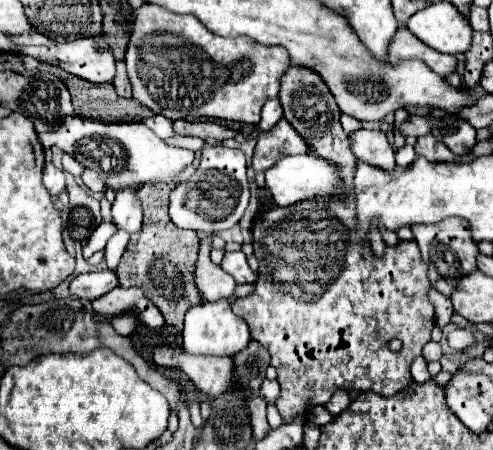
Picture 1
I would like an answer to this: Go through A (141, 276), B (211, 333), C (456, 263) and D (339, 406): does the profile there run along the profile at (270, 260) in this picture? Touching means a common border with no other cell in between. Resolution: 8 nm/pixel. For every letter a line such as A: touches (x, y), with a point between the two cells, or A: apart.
A: apart
B: touches (241, 318)
C: touches (424, 261)
D: touches (332, 395)

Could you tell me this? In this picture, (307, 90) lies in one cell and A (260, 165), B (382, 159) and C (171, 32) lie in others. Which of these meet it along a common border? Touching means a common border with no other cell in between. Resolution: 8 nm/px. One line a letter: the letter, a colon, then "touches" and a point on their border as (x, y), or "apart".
A: touches (298, 133)
B: touches (351, 148)
C: touches (281, 79)

